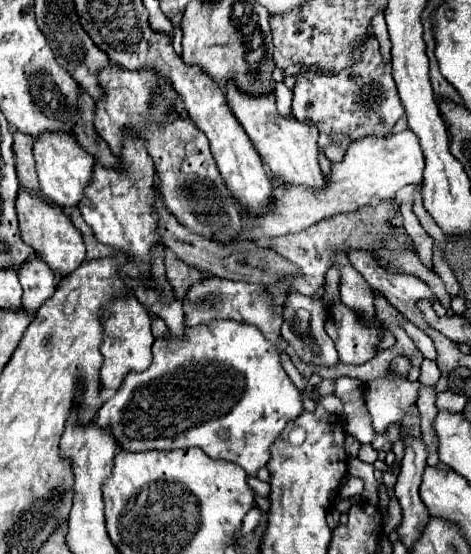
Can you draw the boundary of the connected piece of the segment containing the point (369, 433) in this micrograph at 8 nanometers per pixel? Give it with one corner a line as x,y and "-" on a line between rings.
340,376
334,380
334,396
338,396
344,404
342,418
346,418
344,420
346,432
356,436
356,440
362,444
372,442
376,432
372,426
372,420
370,420
370,412
366,408
362,382
356,378

